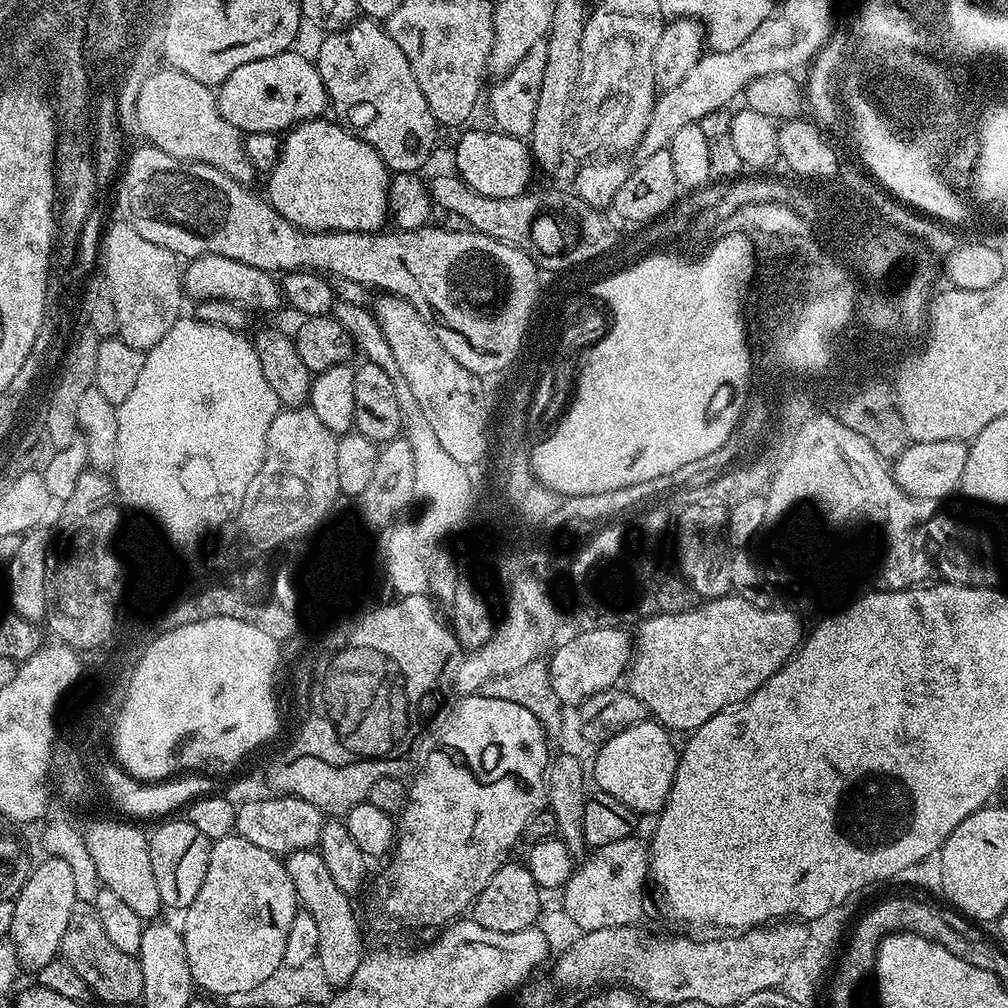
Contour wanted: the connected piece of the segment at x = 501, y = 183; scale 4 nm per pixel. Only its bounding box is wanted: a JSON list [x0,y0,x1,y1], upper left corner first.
[455,130,534,198]

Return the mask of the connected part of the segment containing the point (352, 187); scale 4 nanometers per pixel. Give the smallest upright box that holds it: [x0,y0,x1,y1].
[266,118,390,232]

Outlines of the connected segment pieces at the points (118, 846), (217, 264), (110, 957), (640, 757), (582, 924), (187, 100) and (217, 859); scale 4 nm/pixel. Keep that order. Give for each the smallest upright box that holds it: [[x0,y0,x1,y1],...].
[[82,818,162,922],[182,254,282,313],[59,902,144,1004],[590,718,678,814],[563,834,650,932],[135,66,254,186],[183,834,298,998]]

